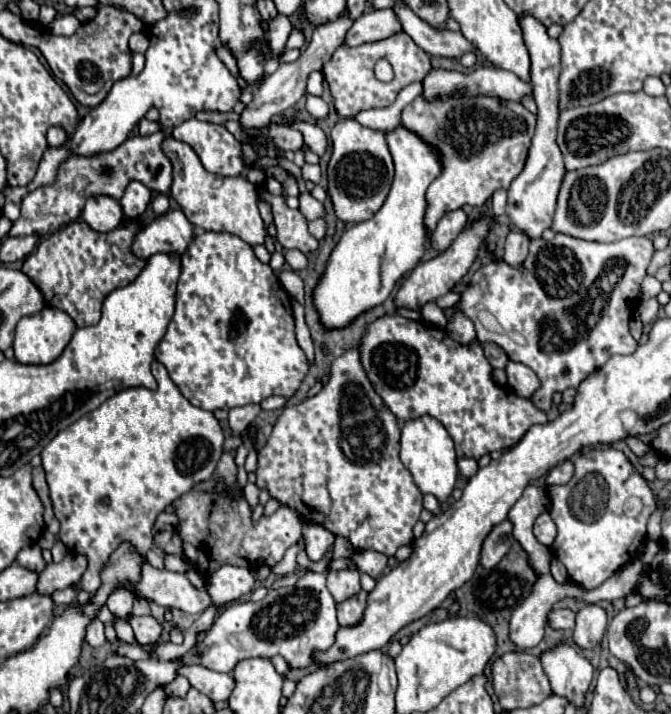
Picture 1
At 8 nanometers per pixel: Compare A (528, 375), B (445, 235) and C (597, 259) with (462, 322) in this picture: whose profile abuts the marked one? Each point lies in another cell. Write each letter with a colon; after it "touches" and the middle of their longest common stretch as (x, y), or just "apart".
A: apart
B: apart
C: touches (468, 319)

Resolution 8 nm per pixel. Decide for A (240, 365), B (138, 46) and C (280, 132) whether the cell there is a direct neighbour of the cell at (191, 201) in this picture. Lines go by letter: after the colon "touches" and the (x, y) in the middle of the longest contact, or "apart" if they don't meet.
A: touches (230, 233)
B: apart
C: apart

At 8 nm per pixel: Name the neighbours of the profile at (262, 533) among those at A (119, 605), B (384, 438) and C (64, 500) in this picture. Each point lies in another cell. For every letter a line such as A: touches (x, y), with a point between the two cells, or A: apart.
A: apart
B: touches (293, 510)
C: touches (201, 482)

